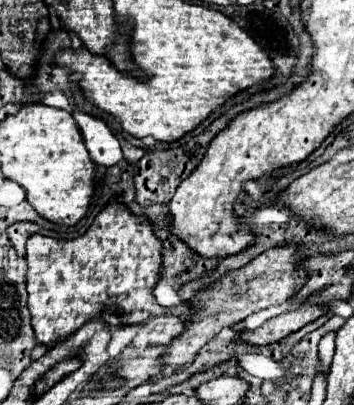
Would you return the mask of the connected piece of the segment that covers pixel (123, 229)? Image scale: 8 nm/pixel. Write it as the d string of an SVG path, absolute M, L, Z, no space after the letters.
M112 200L88 228L88 232L76 240L56 240L40 234L30 236L26 244L28 264L28 310L32 314L32 328L36 342L50 346L52 342L66 340L86 322L100 318L106 312L118 314L120 326L134 326L146 322L152 314L158 314L154 302L154 286L160 270L160 240L150 230L146 216L134 216L120 200Z

